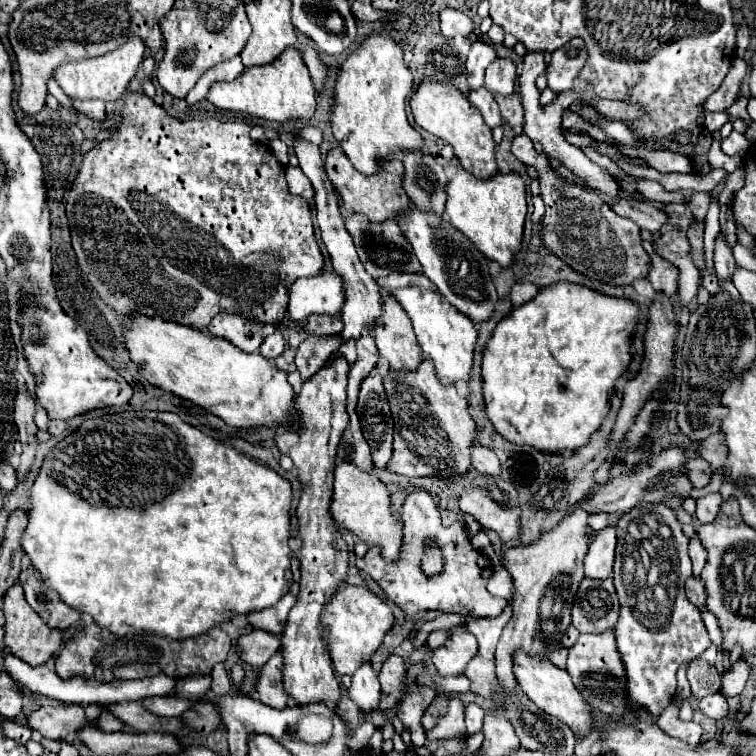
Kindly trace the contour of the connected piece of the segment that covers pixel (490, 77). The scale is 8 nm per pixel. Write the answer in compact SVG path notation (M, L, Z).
M497 59L491 63L491 67L485 73L485 87L493 95L513 95L515 91L515 79L517 79L517 67L509 59Z

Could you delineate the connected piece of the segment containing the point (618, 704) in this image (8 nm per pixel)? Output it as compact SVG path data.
M613 631L579 635L577 643L569 649L567 671L573 677L575 687L581 691L585 701L591 703L593 709L601 713L621 713L627 709L625 703L625 663L621 663L621 655L617 655L617 641Z

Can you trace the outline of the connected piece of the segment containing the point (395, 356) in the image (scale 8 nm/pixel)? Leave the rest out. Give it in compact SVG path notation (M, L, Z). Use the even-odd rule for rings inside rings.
M383 297L383 315L381 315L381 319L377 319L377 325L373 329L373 337L375 337L375 343L377 343L381 357L385 357L389 361L391 371L413 371L415 367L421 365L423 351L413 335L413 327L409 323L409 317L405 315L405 311L399 307L399 303L395 299Z

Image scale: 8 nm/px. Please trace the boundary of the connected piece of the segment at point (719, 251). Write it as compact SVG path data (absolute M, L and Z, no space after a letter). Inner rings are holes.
M719 235L717 243L715 243L715 271L717 271L717 279L719 281L731 281L735 269L737 269L737 263L733 259L733 253L727 247L727 243L723 241L723 237Z

